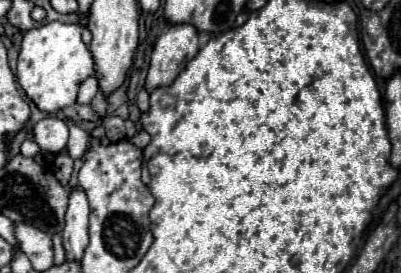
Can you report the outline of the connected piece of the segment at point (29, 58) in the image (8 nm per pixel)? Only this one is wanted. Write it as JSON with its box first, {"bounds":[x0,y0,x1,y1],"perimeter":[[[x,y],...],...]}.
{"bounds":[16,22,94,114],"perimeter":[[[50,22],[22,34],[16,78],[26,96],[48,114],[54,114],[76,102],[80,84],[94,74],[94,60],[88,46],[82,42],[82,28],[78,24]]]}

